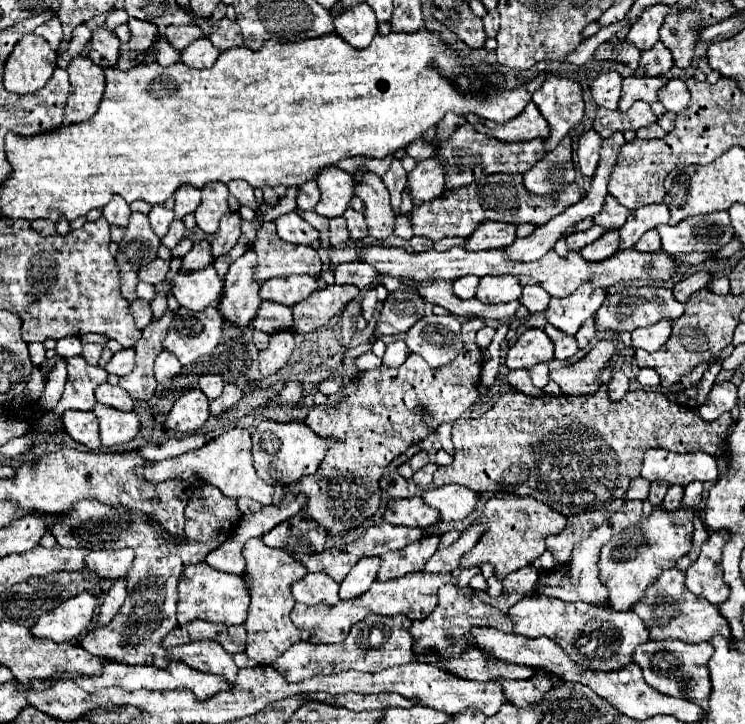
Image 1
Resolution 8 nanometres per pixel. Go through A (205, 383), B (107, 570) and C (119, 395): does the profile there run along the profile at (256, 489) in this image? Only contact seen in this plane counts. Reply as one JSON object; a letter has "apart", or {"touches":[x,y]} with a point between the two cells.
{"A":"apart","B":"apart","C":"apart"}

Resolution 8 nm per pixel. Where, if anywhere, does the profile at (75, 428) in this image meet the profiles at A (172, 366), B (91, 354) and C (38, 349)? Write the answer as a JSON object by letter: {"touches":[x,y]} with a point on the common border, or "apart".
{"A":"apart","B":"apart","C":"apart"}

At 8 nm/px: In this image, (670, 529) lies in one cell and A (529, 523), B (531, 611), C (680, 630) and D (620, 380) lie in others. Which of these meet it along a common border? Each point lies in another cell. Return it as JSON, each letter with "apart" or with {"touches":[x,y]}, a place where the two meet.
{"A":"apart","B":{"touches":[619,611]},"C":{"touches":[649,587]},"D":"apart"}

